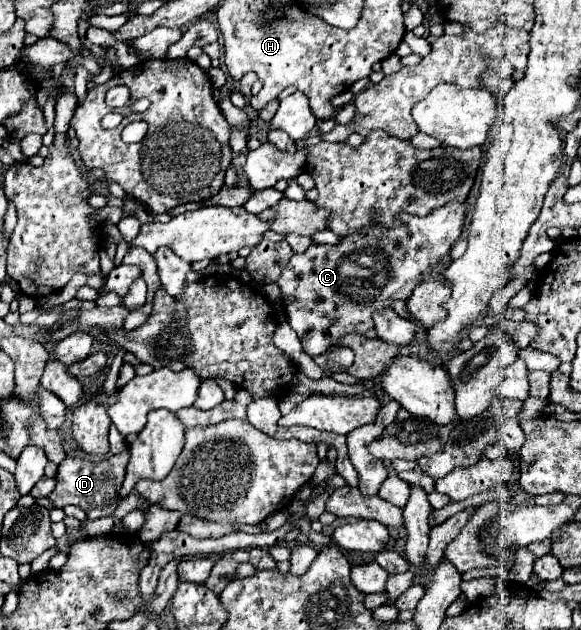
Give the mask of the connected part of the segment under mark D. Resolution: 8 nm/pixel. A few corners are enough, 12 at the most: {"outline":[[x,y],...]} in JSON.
{"outline":[[128,449],[98,463],[64,457],[48,499],[90,521],[118,505]]}

